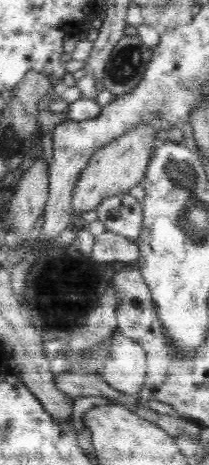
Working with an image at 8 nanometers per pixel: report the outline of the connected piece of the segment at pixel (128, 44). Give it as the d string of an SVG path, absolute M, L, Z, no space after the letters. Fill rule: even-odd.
M138 35L125 36L114 47L104 67L102 86L115 96L132 91L143 77L153 51L144 46Z

